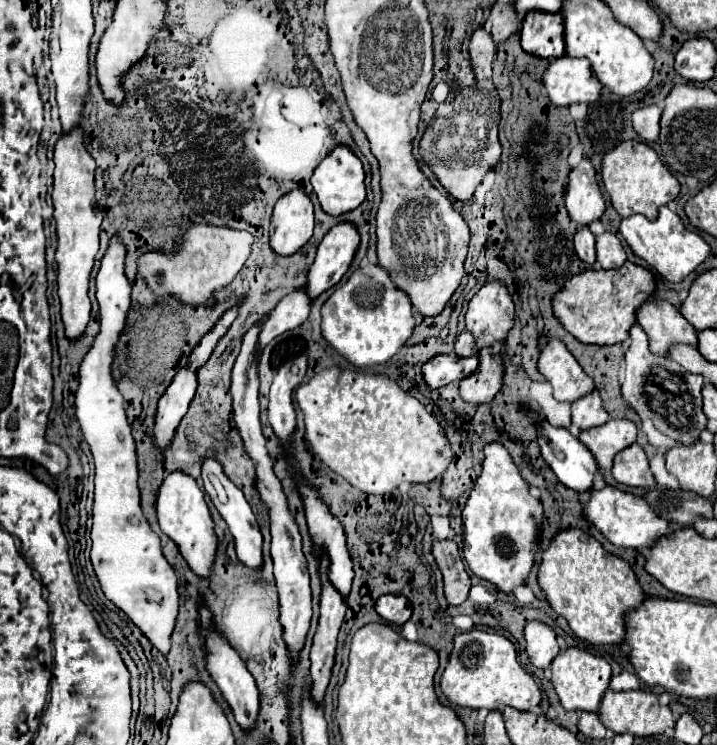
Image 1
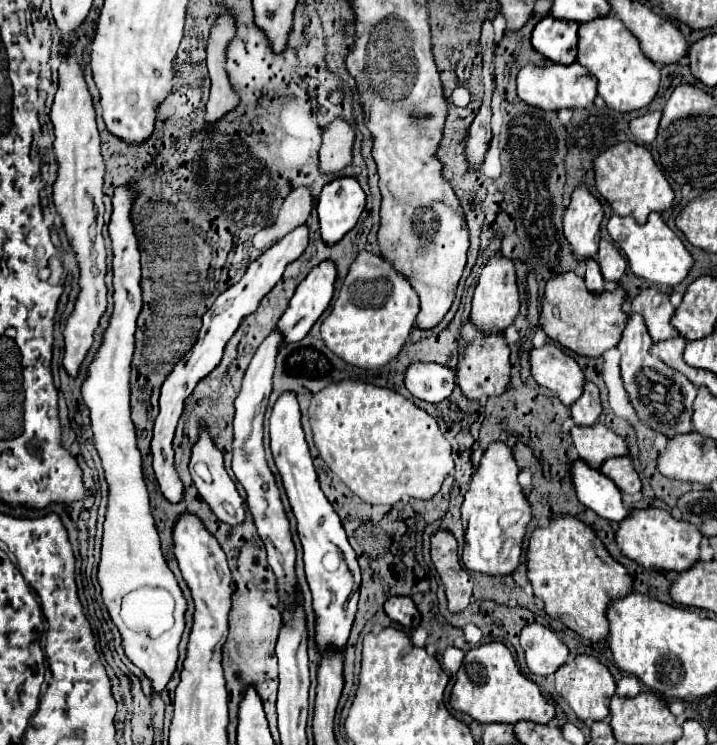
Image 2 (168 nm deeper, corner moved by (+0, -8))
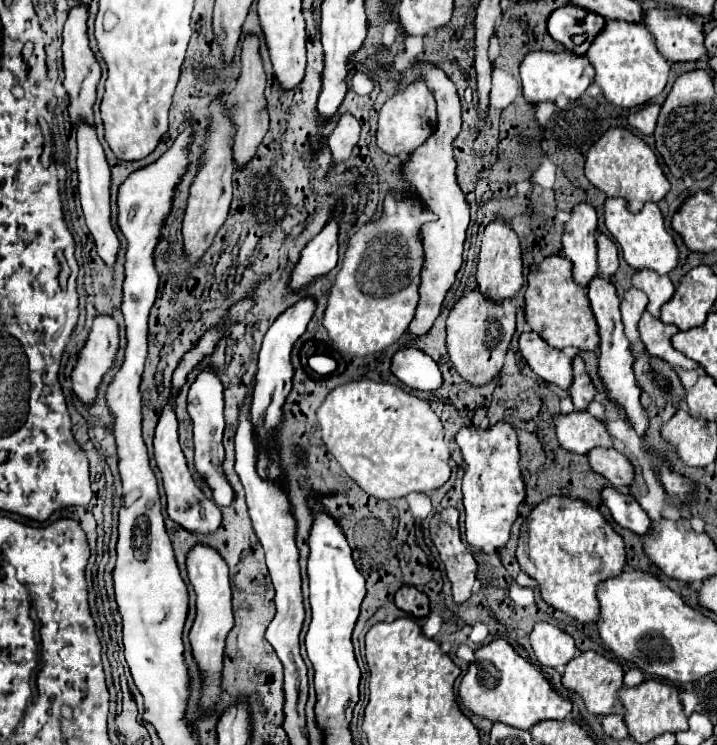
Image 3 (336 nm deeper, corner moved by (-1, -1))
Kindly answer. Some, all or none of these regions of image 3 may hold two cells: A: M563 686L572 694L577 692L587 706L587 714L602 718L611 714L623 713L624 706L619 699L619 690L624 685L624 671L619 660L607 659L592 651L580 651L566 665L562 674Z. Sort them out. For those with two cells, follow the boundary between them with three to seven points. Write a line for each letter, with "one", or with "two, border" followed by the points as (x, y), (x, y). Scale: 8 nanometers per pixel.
A: one

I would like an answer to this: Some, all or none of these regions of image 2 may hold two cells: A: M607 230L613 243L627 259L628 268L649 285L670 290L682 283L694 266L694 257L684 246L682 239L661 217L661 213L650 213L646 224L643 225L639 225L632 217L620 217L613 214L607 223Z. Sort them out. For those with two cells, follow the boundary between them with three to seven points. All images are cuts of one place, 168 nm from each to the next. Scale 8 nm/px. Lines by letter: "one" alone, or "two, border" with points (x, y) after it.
A: one

